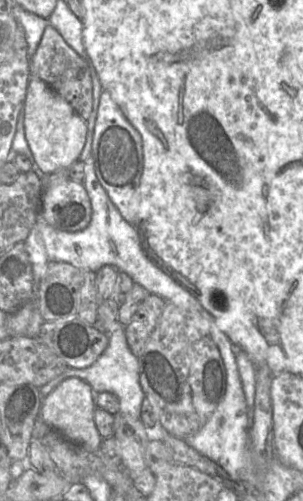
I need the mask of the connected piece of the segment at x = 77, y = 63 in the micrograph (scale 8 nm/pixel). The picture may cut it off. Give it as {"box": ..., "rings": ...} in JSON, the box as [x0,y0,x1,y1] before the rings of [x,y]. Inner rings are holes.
{"box":[30,26,97,121],"rings":[[[51,26],[43,32],[40,44],[30,58],[31,76],[38,77],[61,95],[87,121],[94,107],[93,75],[97,76],[91,61],[81,58]]]}

